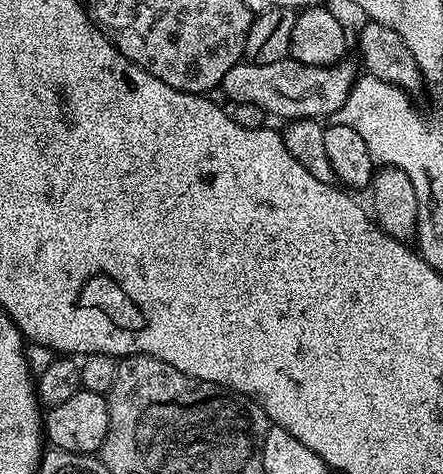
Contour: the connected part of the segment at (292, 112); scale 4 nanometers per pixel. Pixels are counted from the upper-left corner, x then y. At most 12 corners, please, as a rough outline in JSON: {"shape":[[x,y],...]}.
{"shape":[[350,59],[234,65],[220,89],[271,118],[329,119]]}

